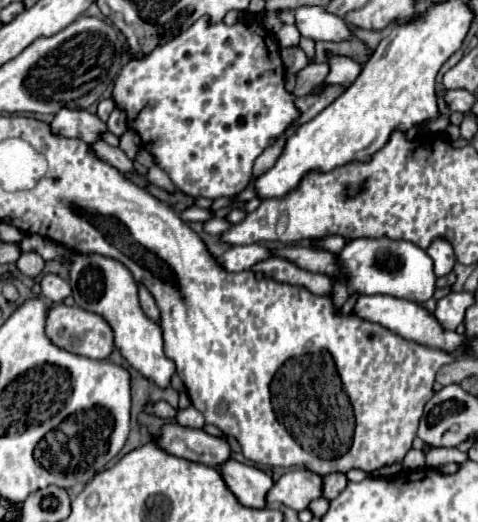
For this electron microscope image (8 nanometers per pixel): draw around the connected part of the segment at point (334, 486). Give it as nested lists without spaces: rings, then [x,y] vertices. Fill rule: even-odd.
[[[328,474],[328,476],[324,478],[324,486],[322,486],[324,498],[334,500],[334,498],[346,488],[346,484],[348,484],[348,480],[346,480],[344,474]]]

